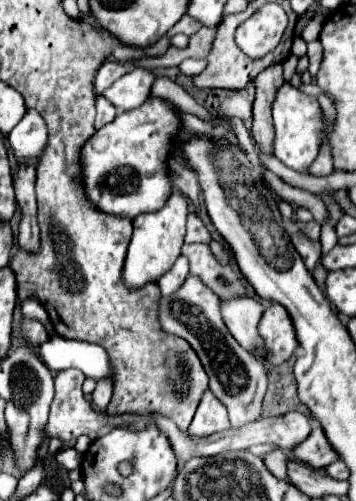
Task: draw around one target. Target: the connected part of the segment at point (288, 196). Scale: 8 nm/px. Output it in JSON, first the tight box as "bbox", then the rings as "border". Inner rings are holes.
{"bbox":[262,170,328,224],"border":[[[264,170],[262,176],[264,176],[264,180],[272,186],[272,190],[274,190],[282,200],[286,200],[286,202],[290,202],[290,204],[296,204],[296,206],[308,208],[308,210],[312,212],[312,216],[314,216],[316,222],[322,224],[322,222],[328,218],[328,210],[326,210],[324,202],[320,200],[320,196],[316,196],[316,194],[312,194],[312,192],[308,192],[308,190],[294,188],[294,186],[290,186],[290,184],[286,184],[284,180],[280,180],[280,178],[278,178],[276,174],[272,174],[270,170]]]}

